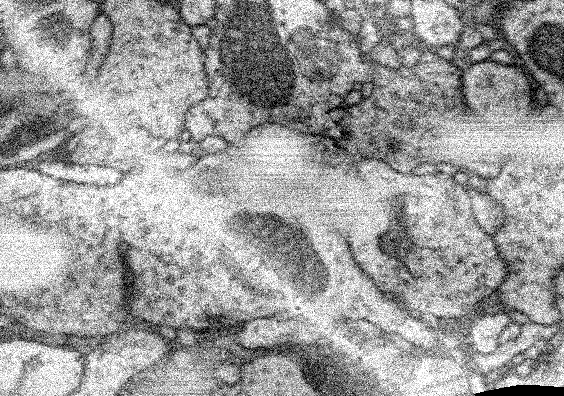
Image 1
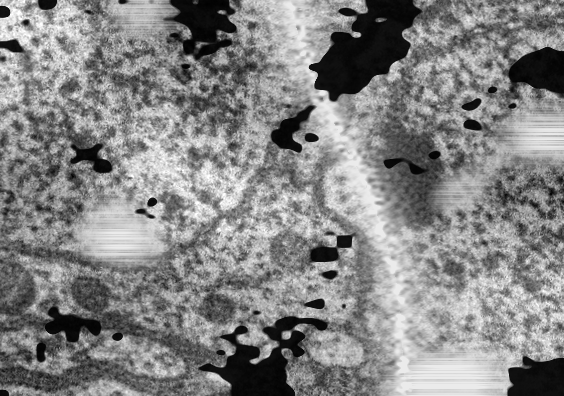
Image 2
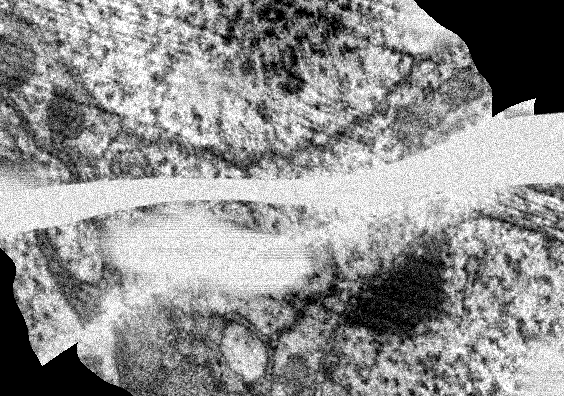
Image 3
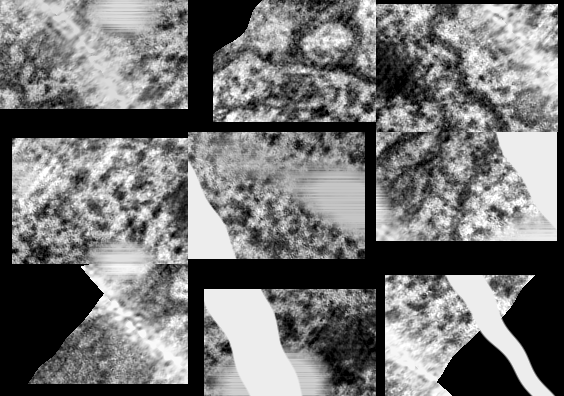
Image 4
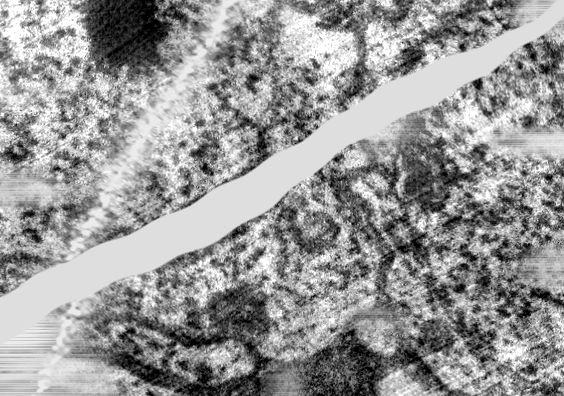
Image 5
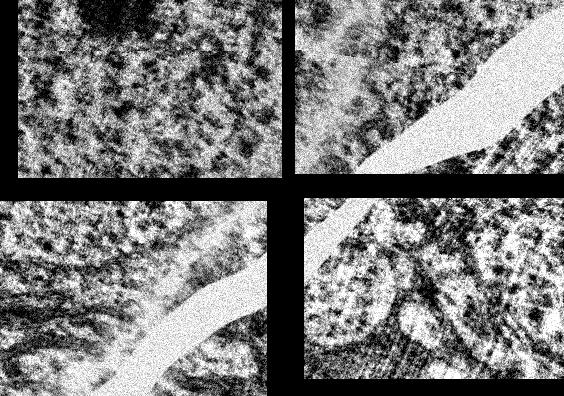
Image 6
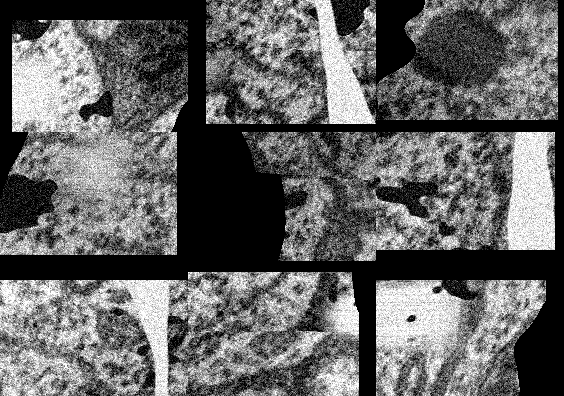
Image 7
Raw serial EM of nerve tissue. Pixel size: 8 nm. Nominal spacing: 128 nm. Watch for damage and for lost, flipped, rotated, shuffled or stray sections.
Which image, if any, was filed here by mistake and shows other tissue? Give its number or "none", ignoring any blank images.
1

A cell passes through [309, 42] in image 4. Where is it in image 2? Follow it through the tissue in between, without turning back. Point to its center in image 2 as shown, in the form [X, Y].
[330, 348]

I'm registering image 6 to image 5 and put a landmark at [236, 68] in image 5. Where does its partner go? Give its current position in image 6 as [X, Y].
[261, 69]

